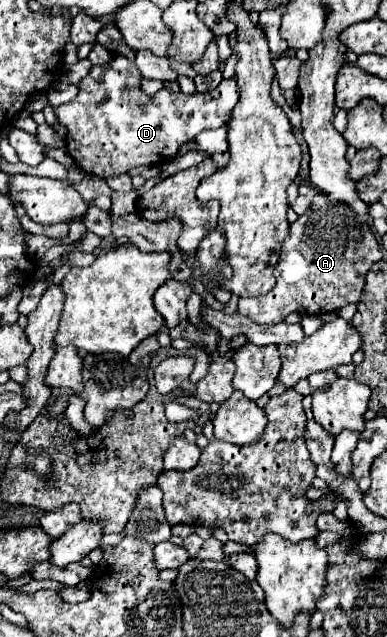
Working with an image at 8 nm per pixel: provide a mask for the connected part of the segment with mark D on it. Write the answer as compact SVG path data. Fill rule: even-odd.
M121 55L113 57L111 65L97 65L89 71L85 79L79 83L79 95L67 103L55 107L55 115L59 123L67 129L67 153L73 157L73 161L89 175L109 179L121 173L127 173L139 165L161 165L177 155L179 147L187 141L191 141L197 133L203 129L219 129L227 125L231 109L237 105L239 99L239 87L235 79L223 79L217 89L207 93L171 93L171 91L159 91L157 95L149 97L141 91L141 75L133 61L123 59Z

